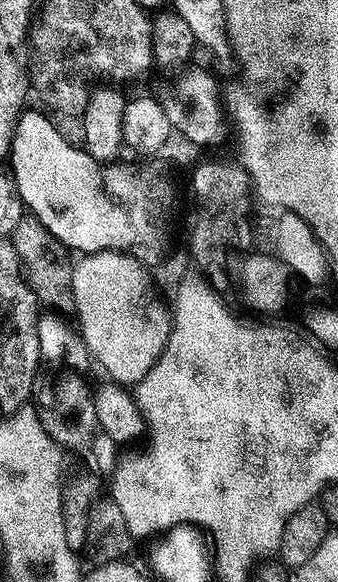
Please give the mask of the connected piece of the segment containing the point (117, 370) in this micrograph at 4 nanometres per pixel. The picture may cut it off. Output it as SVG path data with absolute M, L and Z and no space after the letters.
M96 251L85 253L82 257L77 259L77 262L73 265L71 288L72 288L72 300L73 311L78 316L78 322L76 321L78 331L84 340L84 344L87 346L89 355L102 366L103 370L108 374L106 375L111 381L123 386L134 386L140 382L140 380L149 372L154 362L160 356L162 350L168 344L169 334L172 332L172 320L171 309L164 306L163 302L156 296L154 290L154 284L149 274L151 272L147 265L141 263L140 260L133 258L128 253L118 251Z

